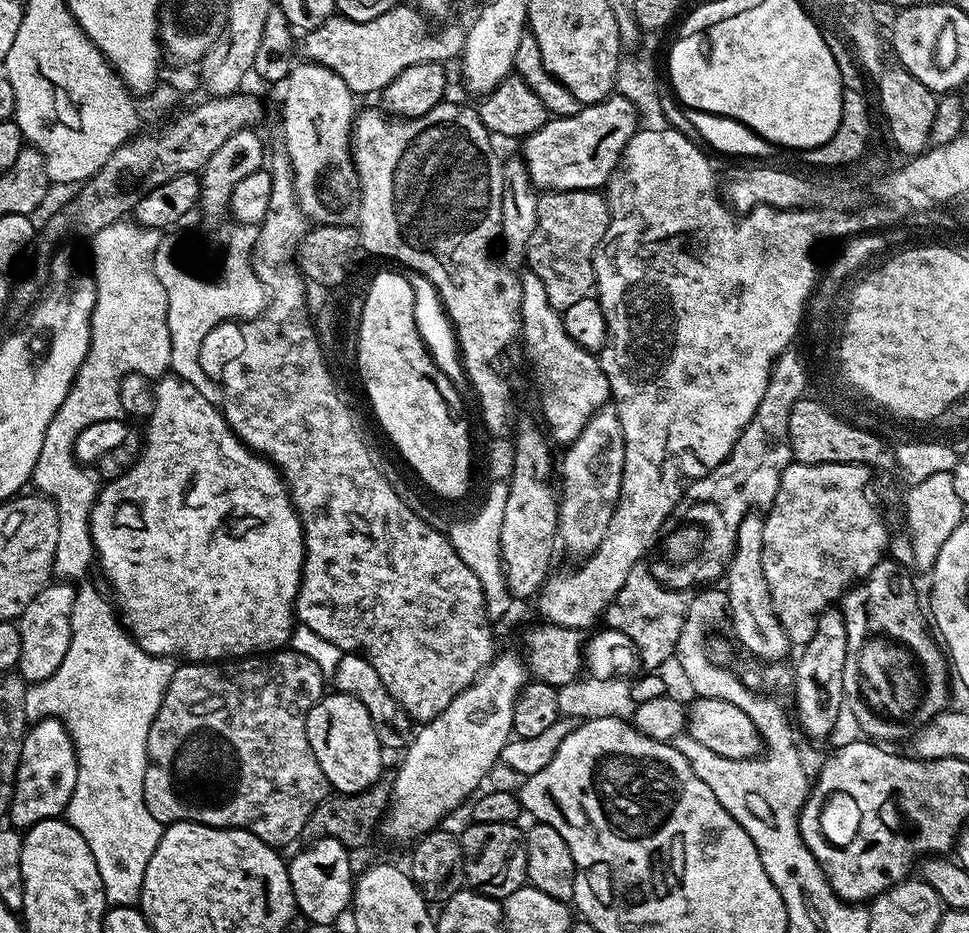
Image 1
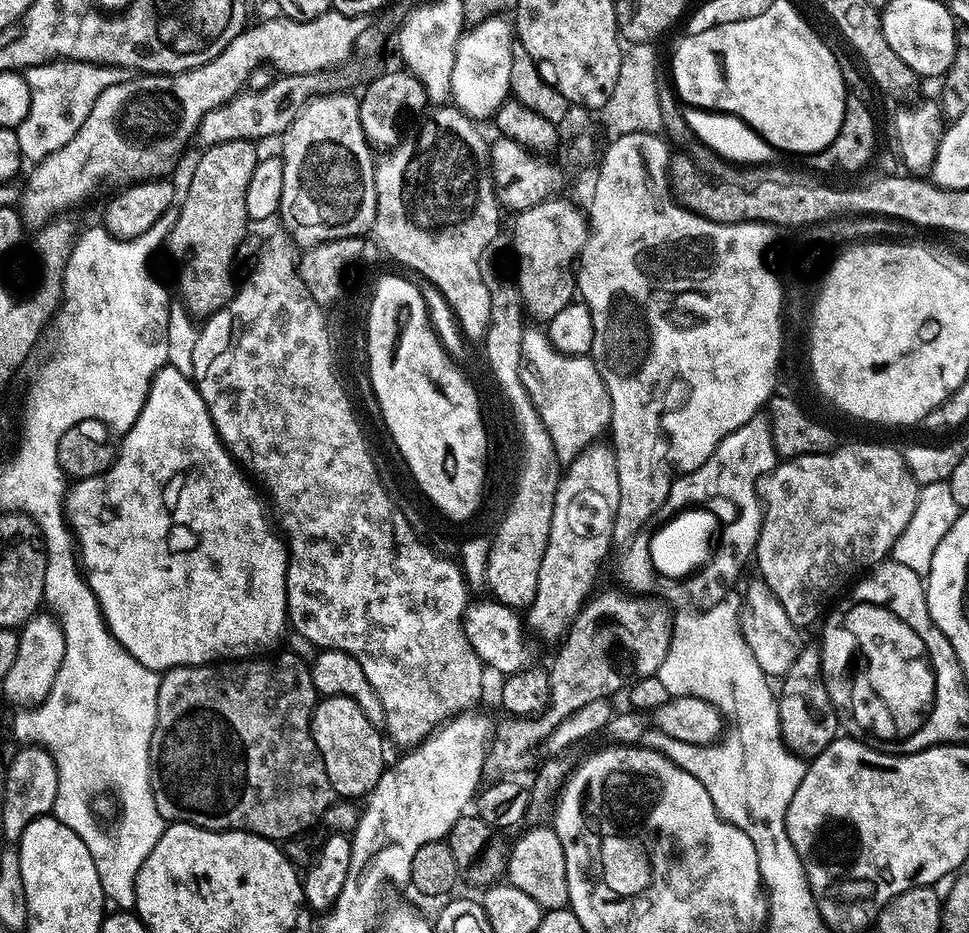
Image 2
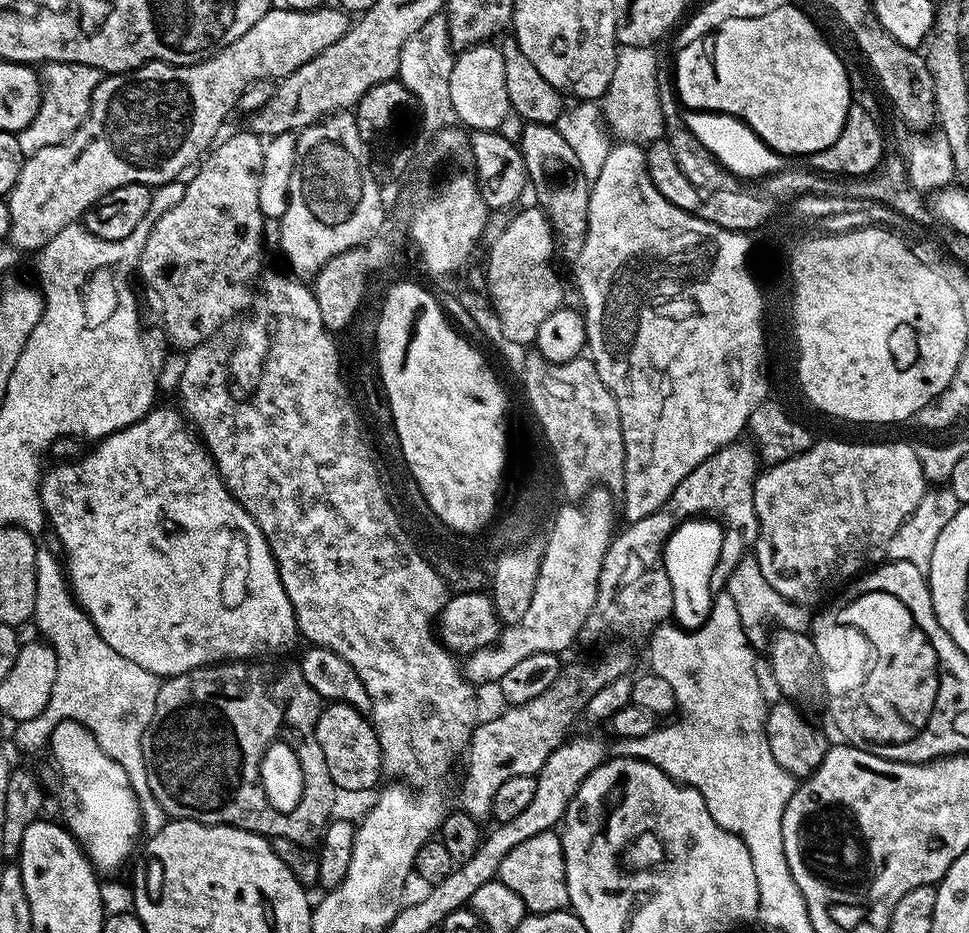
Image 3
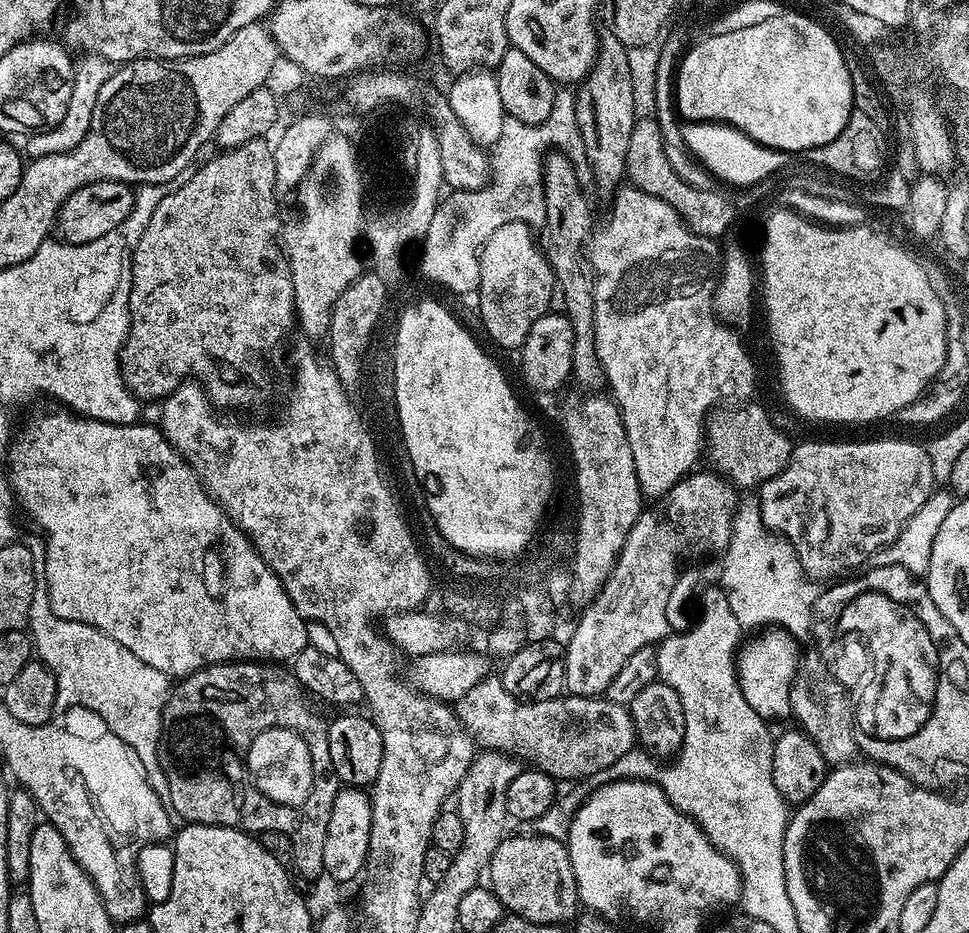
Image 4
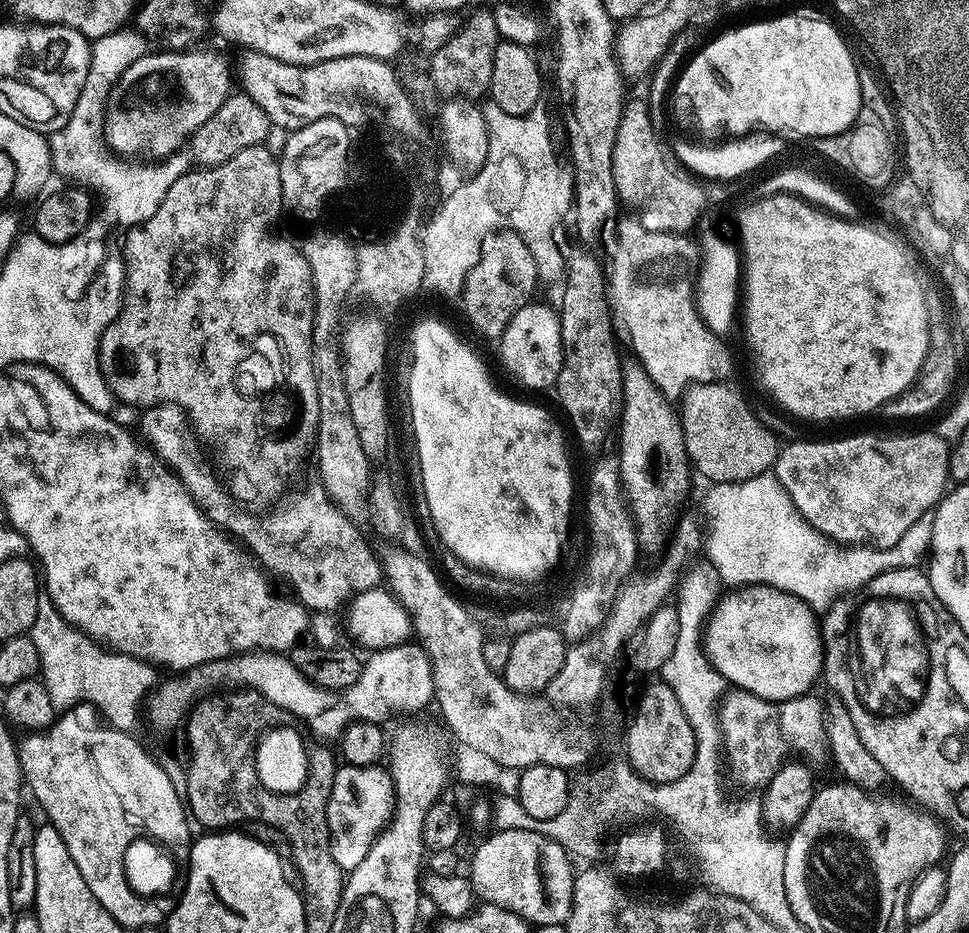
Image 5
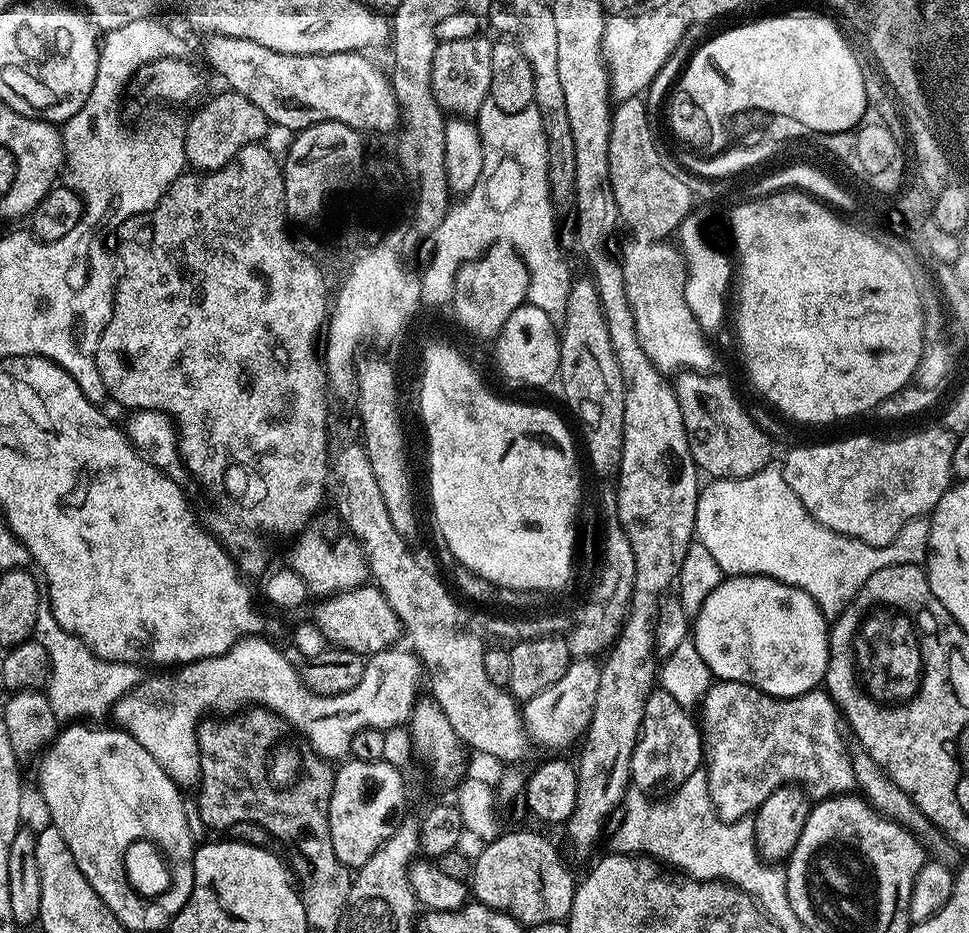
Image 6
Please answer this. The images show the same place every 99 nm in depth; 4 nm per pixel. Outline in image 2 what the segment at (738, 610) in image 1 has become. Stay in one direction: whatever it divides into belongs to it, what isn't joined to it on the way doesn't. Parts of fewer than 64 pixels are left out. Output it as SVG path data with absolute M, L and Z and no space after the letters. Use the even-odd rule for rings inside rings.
M753 578L748 585L742 588L742 599L740 601L740 629L762 670L772 678L783 678L794 666L798 654L806 647L805 641L800 641L801 629L786 618L786 610L782 610L782 602L774 598L770 586L759 578Z

